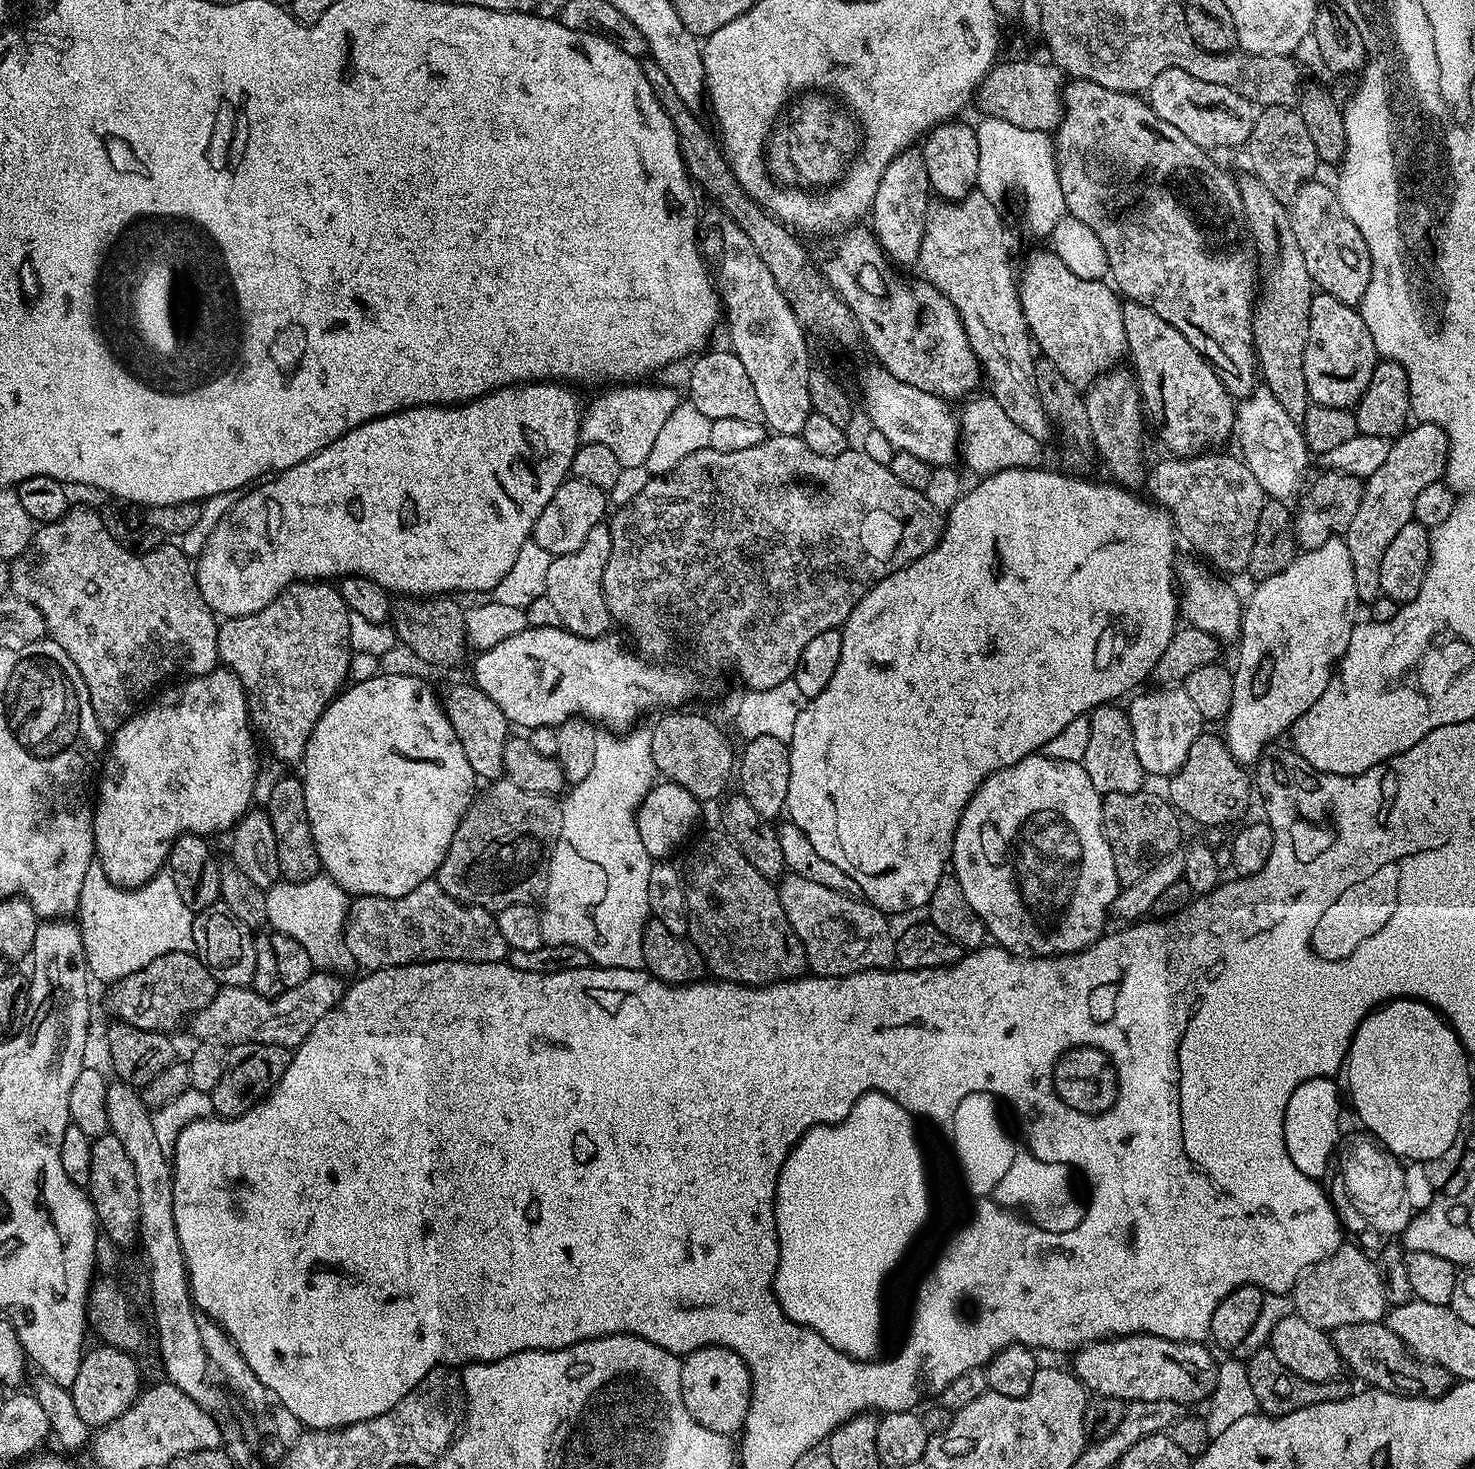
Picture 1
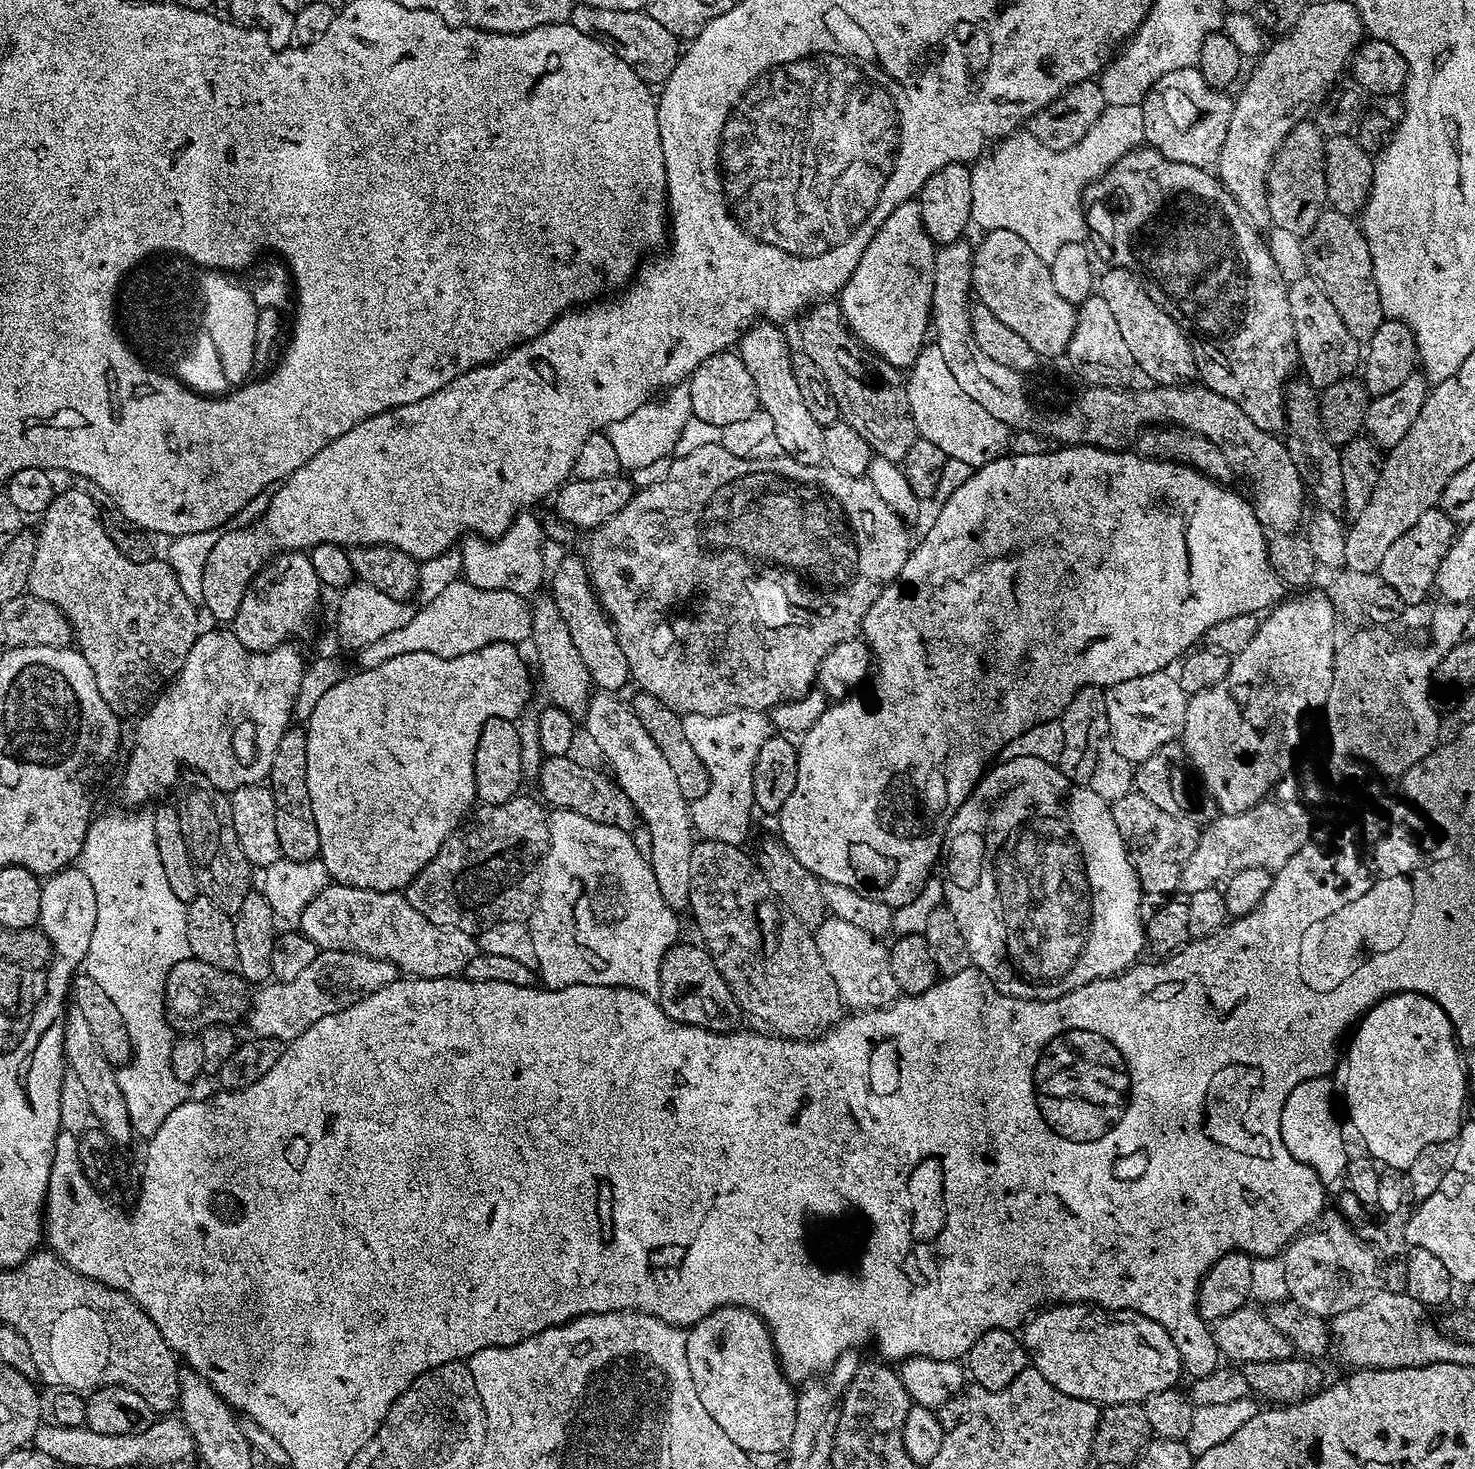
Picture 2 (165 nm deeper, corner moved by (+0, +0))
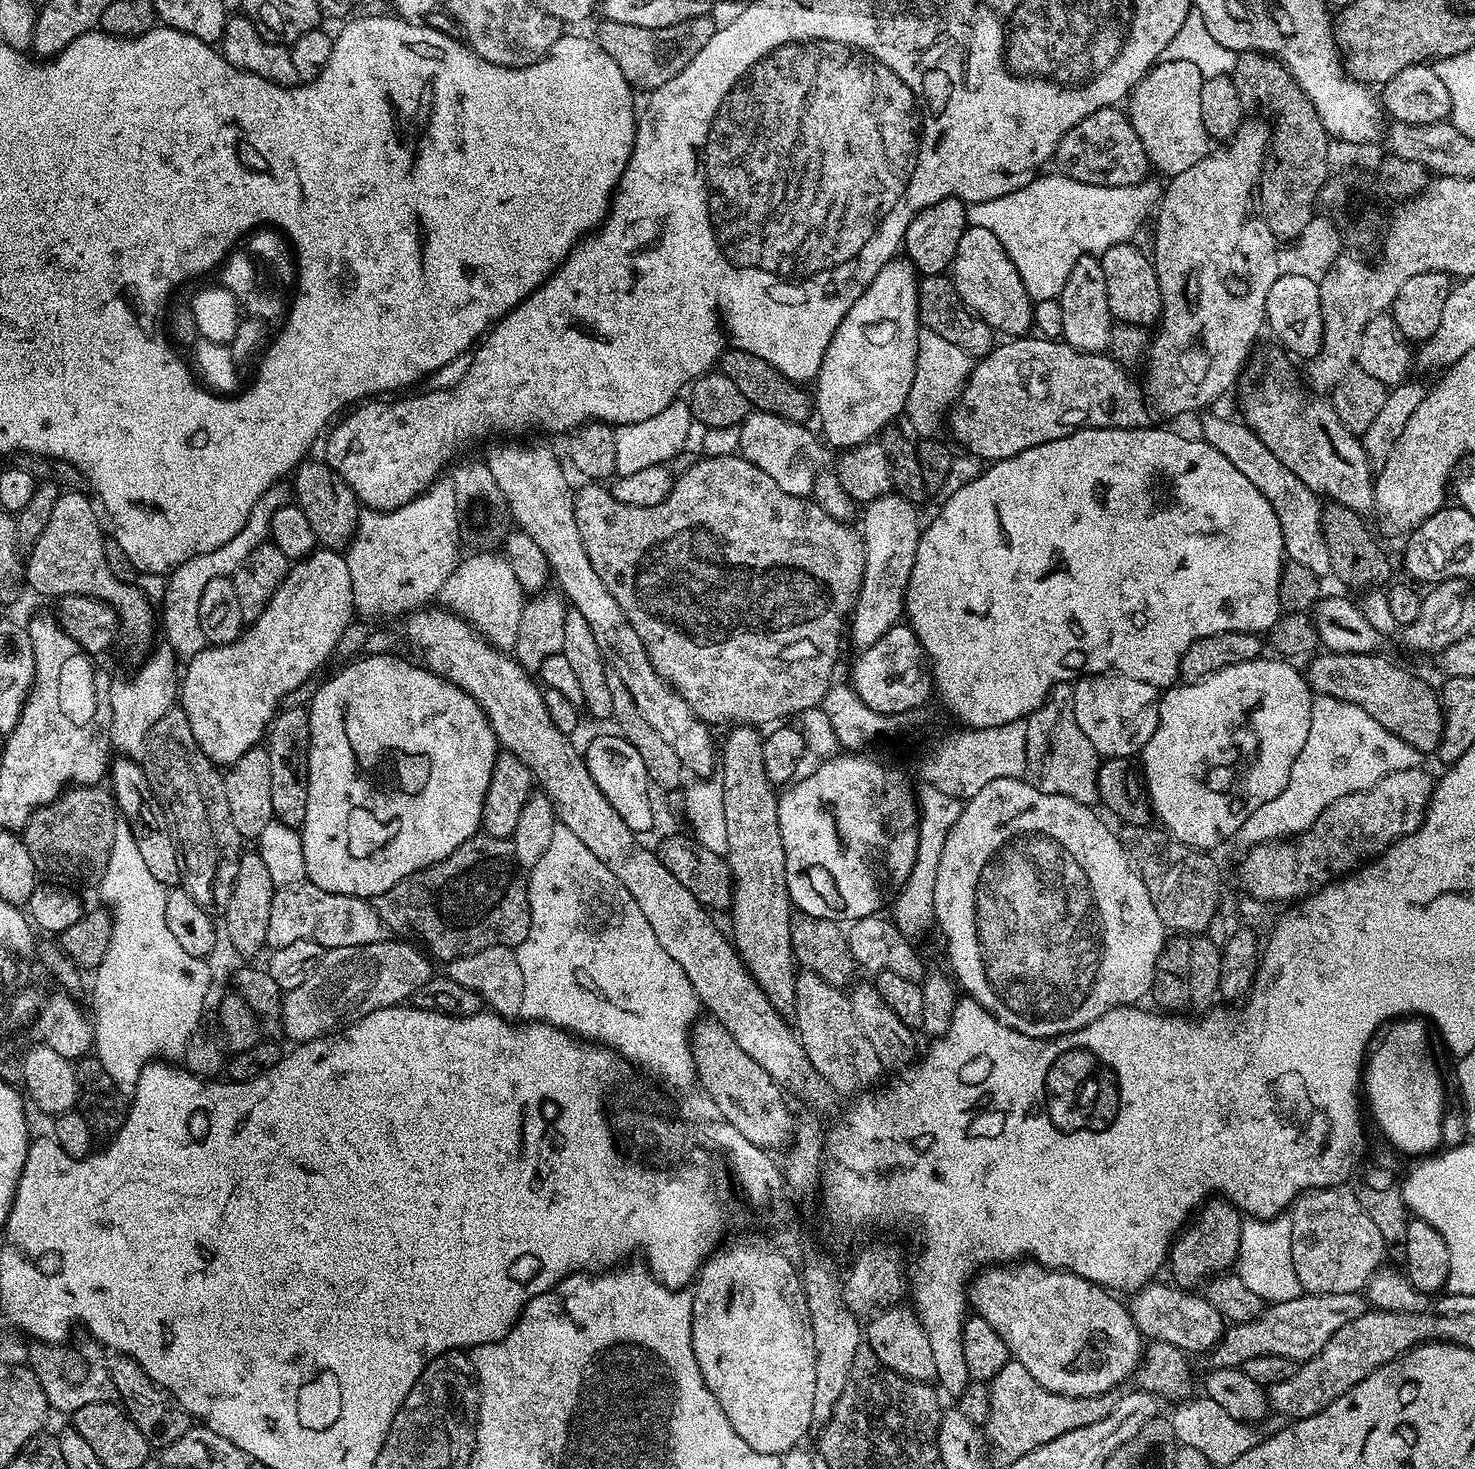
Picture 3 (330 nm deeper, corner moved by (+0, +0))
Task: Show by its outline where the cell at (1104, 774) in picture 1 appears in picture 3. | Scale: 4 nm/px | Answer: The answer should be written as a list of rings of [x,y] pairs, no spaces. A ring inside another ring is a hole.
[[[1068,682],[1053,684],[1044,705],[1027,717],[1025,726],[1025,758],[1027,779],[1046,794],[1072,796],[1078,802],[1092,806],[1099,801],[1098,770],[1102,758],[1090,746],[1090,738],[1082,734],[1082,726],[1074,718],[1073,685]]]

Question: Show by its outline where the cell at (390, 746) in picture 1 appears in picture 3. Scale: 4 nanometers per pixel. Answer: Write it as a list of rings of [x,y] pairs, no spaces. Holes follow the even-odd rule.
[[[364,654],[361,660],[356,660],[353,664],[345,666],[341,672],[336,672],[329,678],[325,684],[321,683],[316,689],[316,693],[312,696],[312,703],[307,705],[308,717],[310,718],[310,746],[308,747],[308,793],[306,794],[306,818],[304,819],[303,828],[299,829],[300,841],[302,842],[302,858],[306,858],[306,879],[314,886],[318,886],[327,892],[334,894],[346,894],[347,896],[362,896],[365,898],[379,898],[383,892],[388,892],[400,880],[404,880],[407,876],[413,876],[416,872],[420,872],[423,868],[428,868],[432,864],[436,864],[439,860],[444,860],[450,854],[454,854],[454,850],[458,850],[460,844],[474,835],[477,835],[482,828],[482,806],[484,805],[484,795],[490,786],[490,778],[494,770],[494,762],[498,755],[498,741],[494,730],[488,725],[488,719],[484,716],[483,710],[478,706],[478,702],[470,694],[466,694],[458,686],[454,686],[450,681],[442,676],[435,676],[434,673],[428,671],[427,668],[419,663],[411,664],[408,660],[399,660],[396,656],[388,656],[389,654]]]

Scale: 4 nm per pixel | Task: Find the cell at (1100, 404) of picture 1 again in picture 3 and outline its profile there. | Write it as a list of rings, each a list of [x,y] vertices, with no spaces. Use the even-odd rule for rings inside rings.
[[[1089,254],[1074,262],[1074,270],[1070,270],[1070,278],[1066,278],[1058,301],[1062,308],[1063,343],[1079,352],[1104,352],[1112,337],[1114,321],[1106,298],[1106,274],[1095,255]]]

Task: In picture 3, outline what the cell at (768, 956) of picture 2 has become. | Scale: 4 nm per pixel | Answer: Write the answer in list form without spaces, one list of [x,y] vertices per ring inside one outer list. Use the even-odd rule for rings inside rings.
[[[801,971],[796,978],[795,1019],[800,1020],[798,1039],[814,1070],[822,1074],[833,1093],[851,1097],[871,1089],[868,1087],[879,1078],[882,1065],[870,1038],[862,1034],[862,1026],[854,1018],[851,999],[840,992],[837,985],[818,978],[818,974]]]

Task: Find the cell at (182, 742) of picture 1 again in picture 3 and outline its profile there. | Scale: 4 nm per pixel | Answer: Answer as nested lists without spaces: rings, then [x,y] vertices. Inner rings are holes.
[[[321,547],[289,567],[288,577],[281,580],[262,614],[245,627],[240,637],[229,644],[207,646],[187,661],[185,668],[188,669],[185,672],[183,669],[178,684],[178,704],[186,718],[190,718],[190,728],[194,730],[194,738],[198,738],[198,746],[202,746],[213,764],[231,766],[246,754],[246,750],[257,747],[265,739],[272,717],[285,703],[288,693],[298,690],[302,682],[313,679],[317,675],[315,672],[331,658],[336,643],[354,619],[353,602],[345,557],[339,551]]]

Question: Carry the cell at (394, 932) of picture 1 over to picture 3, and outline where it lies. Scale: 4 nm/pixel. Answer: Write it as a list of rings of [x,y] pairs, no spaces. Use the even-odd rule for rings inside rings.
[[[308,879],[277,887],[270,902],[270,927],[266,929],[269,949],[290,946],[290,942],[313,940],[324,949],[366,946],[385,939],[386,925],[375,903],[362,896],[334,894],[314,886]]]

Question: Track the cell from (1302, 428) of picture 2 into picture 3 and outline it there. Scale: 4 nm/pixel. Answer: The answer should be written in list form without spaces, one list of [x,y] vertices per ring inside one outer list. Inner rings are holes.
[[[1328,502],[1323,505],[1320,521],[1326,534],[1326,546],[1330,546],[1331,575],[1337,576],[1348,588],[1361,584],[1364,590],[1383,589],[1393,579],[1392,568],[1364,520],[1361,513],[1341,504]]]

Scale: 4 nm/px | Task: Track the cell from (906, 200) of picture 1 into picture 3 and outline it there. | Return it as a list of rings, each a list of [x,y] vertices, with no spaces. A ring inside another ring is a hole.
[[[893,258],[888,260],[874,278],[870,282],[870,286],[866,286],[866,290],[854,302],[854,306],[850,306],[850,310],[842,322],[838,326],[838,330],[834,330],[834,338],[830,338],[830,346],[826,346],[826,354],[822,358],[822,366],[818,370],[816,379],[814,381],[814,412],[818,417],[820,415],[820,428],[819,431],[824,431],[823,439],[836,447],[836,450],[843,450],[845,448],[853,448],[859,444],[867,444],[875,441],[877,437],[881,435],[889,427],[888,424],[896,415],[903,413],[908,406],[908,395],[910,394],[910,386],[914,382],[914,370],[916,369],[916,355],[918,354],[918,338],[916,335],[921,330],[920,315],[918,314],[918,273],[915,268],[912,267],[910,261],[907,258]]]

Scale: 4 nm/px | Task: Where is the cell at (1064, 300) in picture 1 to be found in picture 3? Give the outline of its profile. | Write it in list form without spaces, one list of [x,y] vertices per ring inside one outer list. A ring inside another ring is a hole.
[[[969,226],[965,228],[962,238],[958,238],[958,250],[956,257],[952,259],[950,275],[962,302],[972,309],[977,316],[983,318],[991,327],[993,333],[1003,335],[1008,338],[1020,338],[1025,335],[1027,328],[1033,327],[1033,307],[1034,301],[1028,296],[1026,286],[1002,242],[998,242],[998,234],[986,230],[982,226]]]

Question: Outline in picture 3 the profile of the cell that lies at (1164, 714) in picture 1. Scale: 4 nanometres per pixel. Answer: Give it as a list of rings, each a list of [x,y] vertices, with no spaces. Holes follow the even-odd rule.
[[[1093,674],[1075,681],[1072,689],[1074,718],[1082,726],[1082,734],[1090,738],[1090,746],[1101,758],[1135,757],[1150,742],[1150,734],[1158,726],[1160,706],[1158,689],[1145,680],[1119,674]]]

